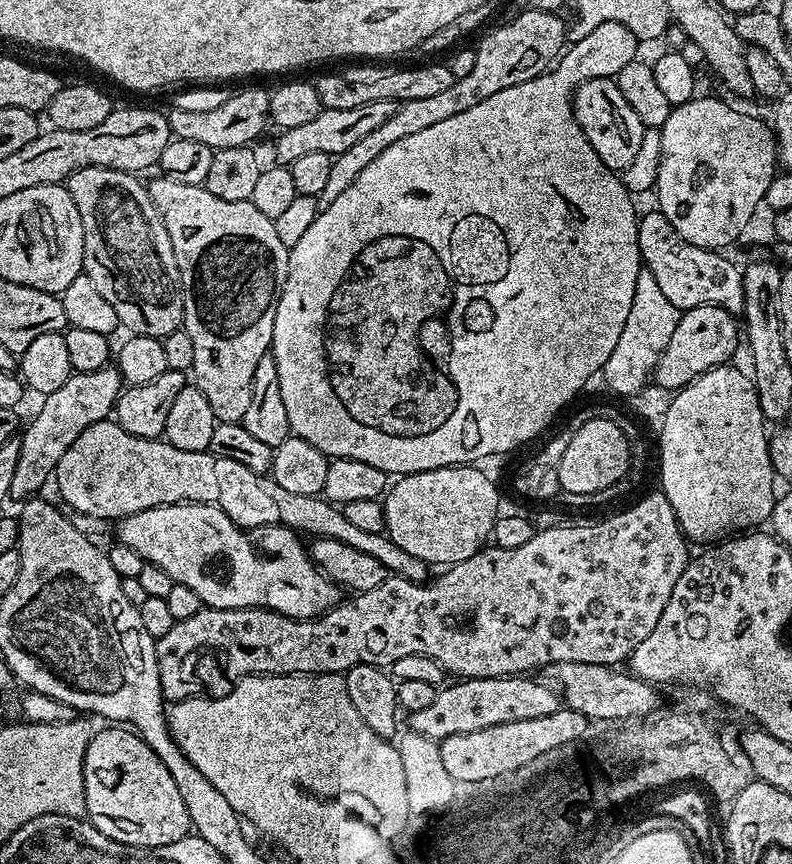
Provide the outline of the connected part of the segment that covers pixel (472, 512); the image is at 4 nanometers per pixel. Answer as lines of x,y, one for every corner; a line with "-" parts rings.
453,466
401,475
382,500
384,532
406,554
422,558
429,566
451,566
481,551
501,508
495,482
480,468

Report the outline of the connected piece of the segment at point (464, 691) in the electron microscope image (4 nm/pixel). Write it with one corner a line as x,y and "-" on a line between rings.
517,674
481,680
461,679
459,682
452,682
456,684
449,683
437,691
434,703
427,710
411,713
410,727
418,734
439,742
459,732
482,730
498,726
502,722
546,718
546,714
554,714
562,707
561,693
551,683
548,685
540,680
528,679
532,678

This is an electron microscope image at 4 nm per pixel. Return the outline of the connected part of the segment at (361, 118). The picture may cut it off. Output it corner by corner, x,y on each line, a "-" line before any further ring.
379,100
378,102
367,103
366,106
338,110
337,108
324,108
311,122
305,125
287,128
281,131
274,146
273,160
277,165
288,166
305,154
330,153
333,156
340,155
354,146
370,134
378,126
382,126
388,118
392,117
397,110
397,105
391,100

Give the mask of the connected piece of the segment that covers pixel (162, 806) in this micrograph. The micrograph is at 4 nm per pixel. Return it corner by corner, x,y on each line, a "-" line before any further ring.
104,726
88,743
84,755
84,810
106,838
139,848
157,848
189,835
186,802
170,778
170,770
135,731

